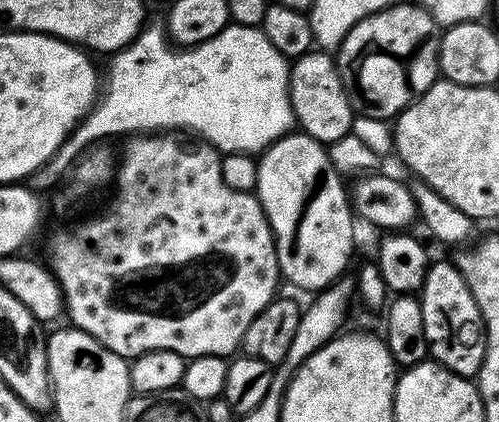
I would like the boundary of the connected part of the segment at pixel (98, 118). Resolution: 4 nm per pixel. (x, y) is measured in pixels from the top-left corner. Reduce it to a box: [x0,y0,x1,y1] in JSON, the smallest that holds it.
[63,24,295,156]

